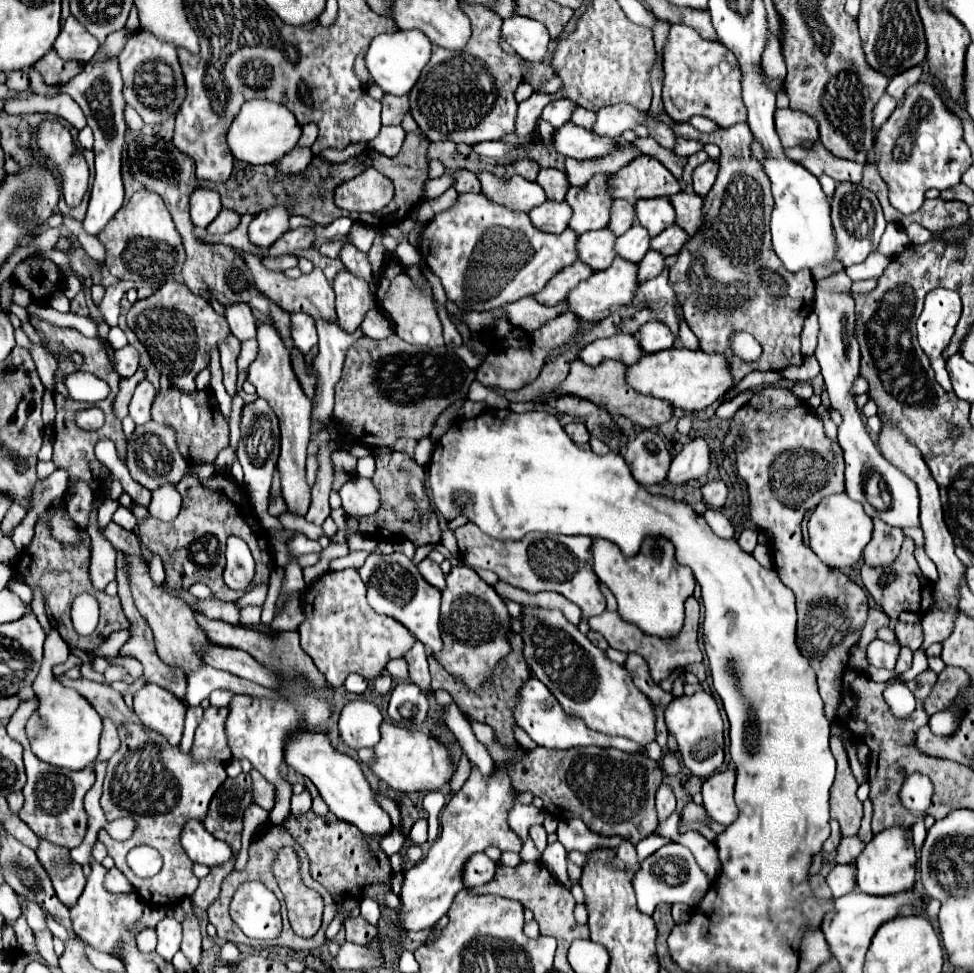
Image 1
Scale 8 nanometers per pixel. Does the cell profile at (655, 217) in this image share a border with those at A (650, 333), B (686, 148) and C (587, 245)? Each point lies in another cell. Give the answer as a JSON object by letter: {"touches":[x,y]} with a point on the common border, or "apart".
{"A":"apart","B":"apart","C":"apart"}

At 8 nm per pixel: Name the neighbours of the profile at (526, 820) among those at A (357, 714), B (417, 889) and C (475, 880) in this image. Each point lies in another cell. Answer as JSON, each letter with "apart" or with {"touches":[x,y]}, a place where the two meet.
{"A":"apart","B":{"touches":[507,817]},"C":"apart"}

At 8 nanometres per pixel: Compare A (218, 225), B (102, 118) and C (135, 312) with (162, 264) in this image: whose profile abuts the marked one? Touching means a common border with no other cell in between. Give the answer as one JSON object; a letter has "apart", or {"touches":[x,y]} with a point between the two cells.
{"A":"apart","B":{"touches":[109,221]},"C":{"touches":[168,279]}}

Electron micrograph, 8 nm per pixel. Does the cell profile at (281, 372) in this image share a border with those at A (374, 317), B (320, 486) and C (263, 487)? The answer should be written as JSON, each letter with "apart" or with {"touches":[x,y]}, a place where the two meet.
{"A":"apart","B":{"touches":[310,501]},"C":{"touches":[278,426]}}

